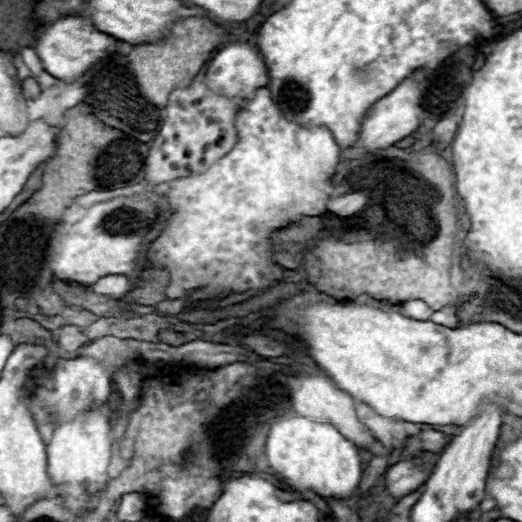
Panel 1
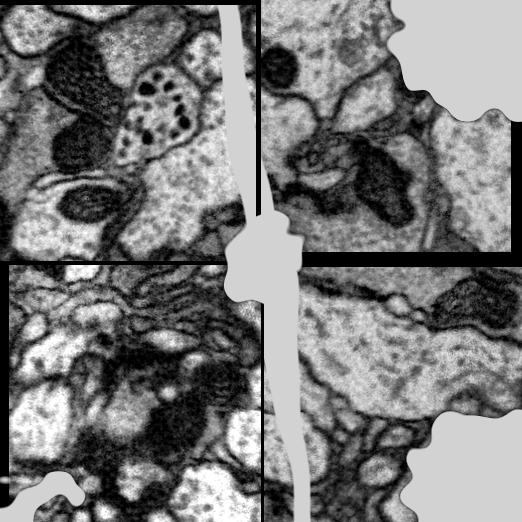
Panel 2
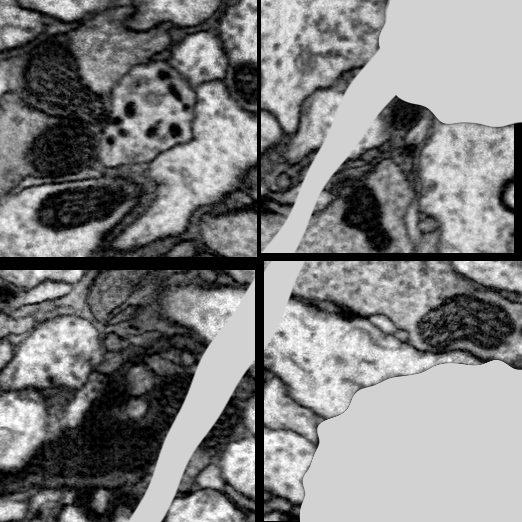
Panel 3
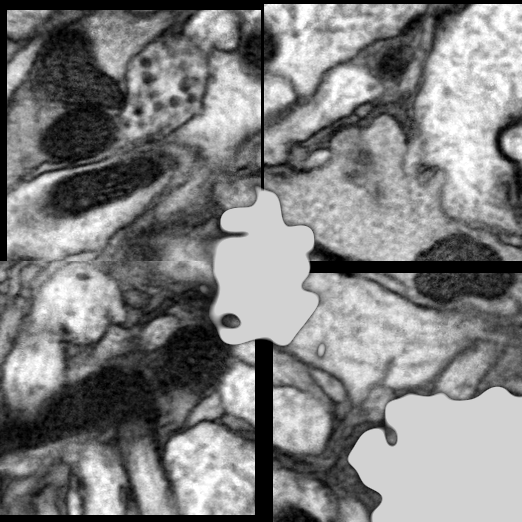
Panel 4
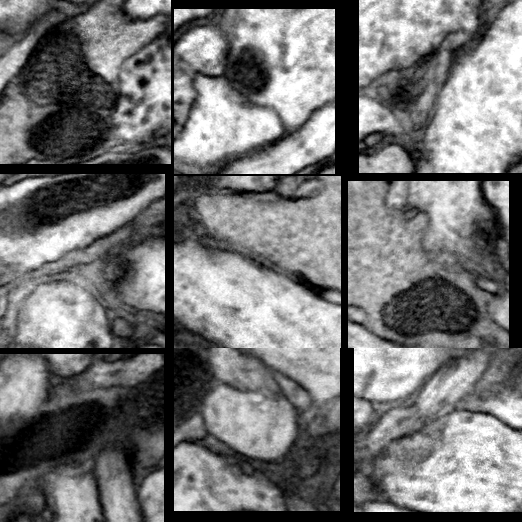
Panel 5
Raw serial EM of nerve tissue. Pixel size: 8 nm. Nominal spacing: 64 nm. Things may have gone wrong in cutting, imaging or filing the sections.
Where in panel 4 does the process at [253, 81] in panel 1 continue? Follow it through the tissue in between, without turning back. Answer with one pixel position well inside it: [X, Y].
[217, 28]

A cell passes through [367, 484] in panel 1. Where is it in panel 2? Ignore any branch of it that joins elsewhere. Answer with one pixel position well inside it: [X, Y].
[352, 451]

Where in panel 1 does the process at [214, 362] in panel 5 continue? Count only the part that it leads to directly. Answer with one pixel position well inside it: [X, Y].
[318, 398]

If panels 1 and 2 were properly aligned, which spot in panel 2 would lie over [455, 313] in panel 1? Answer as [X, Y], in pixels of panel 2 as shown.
[434, 312]

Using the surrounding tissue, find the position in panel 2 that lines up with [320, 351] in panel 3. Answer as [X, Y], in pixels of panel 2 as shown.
[335, 326]

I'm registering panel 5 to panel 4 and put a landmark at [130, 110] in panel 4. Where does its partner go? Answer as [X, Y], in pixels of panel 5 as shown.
[121, 111]

